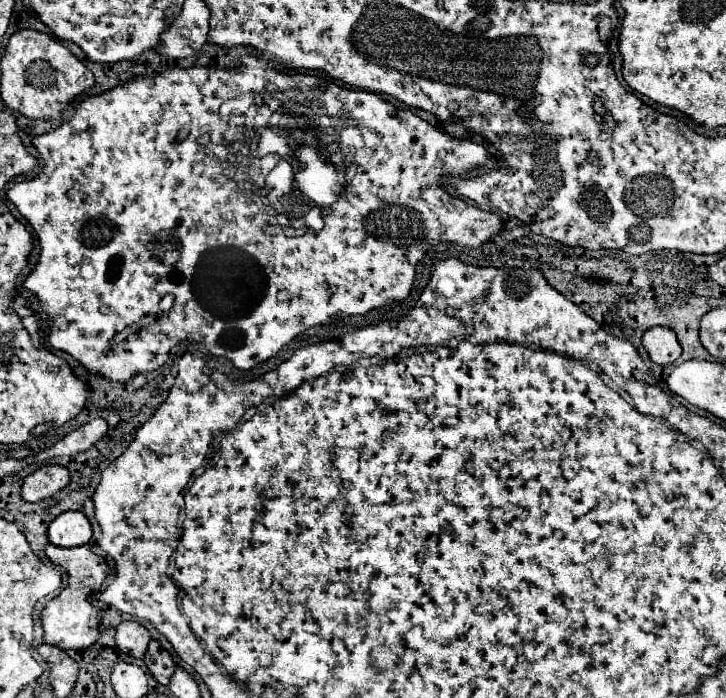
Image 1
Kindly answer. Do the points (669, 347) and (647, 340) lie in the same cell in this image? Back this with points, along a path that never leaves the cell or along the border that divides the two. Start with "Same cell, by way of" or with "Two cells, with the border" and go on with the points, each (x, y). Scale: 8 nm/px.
Same cell, by way of (658, 343)

